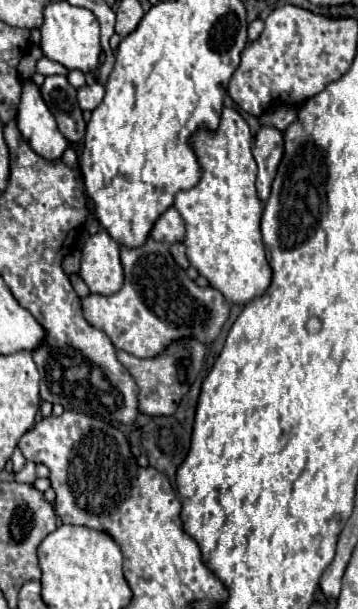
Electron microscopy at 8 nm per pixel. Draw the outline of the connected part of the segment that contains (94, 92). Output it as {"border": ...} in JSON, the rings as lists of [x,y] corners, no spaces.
{"border":[[[101,83],[85,85],[85,87],[81,87],[79,93],[77,93],[77,97],[79,97],[79,107],[81,107],[83,111],[93,111],[93,109],[101,103],[103,95],[105,95],[105,89],[103,89]]]}

